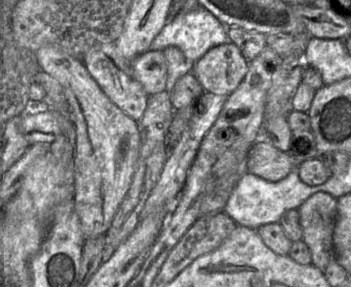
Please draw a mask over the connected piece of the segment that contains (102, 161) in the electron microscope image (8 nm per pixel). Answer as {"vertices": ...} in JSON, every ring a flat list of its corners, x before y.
{"vertices":[[56,45,41,47,36,56,42,70,61,84,75,124,74,204,84,239,104,236,133,179,139,158,139,123,103,93,81,60]]}

